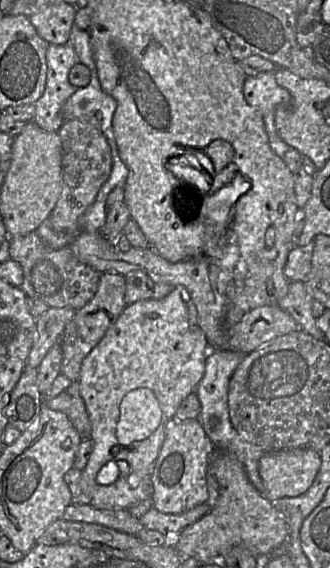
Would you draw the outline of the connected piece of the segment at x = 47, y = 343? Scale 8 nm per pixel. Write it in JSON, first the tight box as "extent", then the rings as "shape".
{"extent":[26,307,77,368],"shape":[[[71,307],[54,308],[48,310],[36,319],[35,341],[30,350],[26,364],[38,368],[48,351],[61,342],[65,328],[74,318],[77,310]]]}

